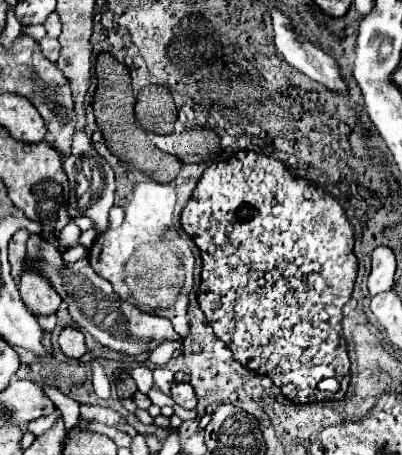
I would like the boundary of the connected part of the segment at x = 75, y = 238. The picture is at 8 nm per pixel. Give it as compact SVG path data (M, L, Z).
M68 222L68 224L62 228L62 232L66 234L66 236L58 238L58 242L60 242L62 246L66 246L66 242L72 244L72 246L76 246L76 244L80 242L80 234L82 234L82 230L80 230L74 222Z

